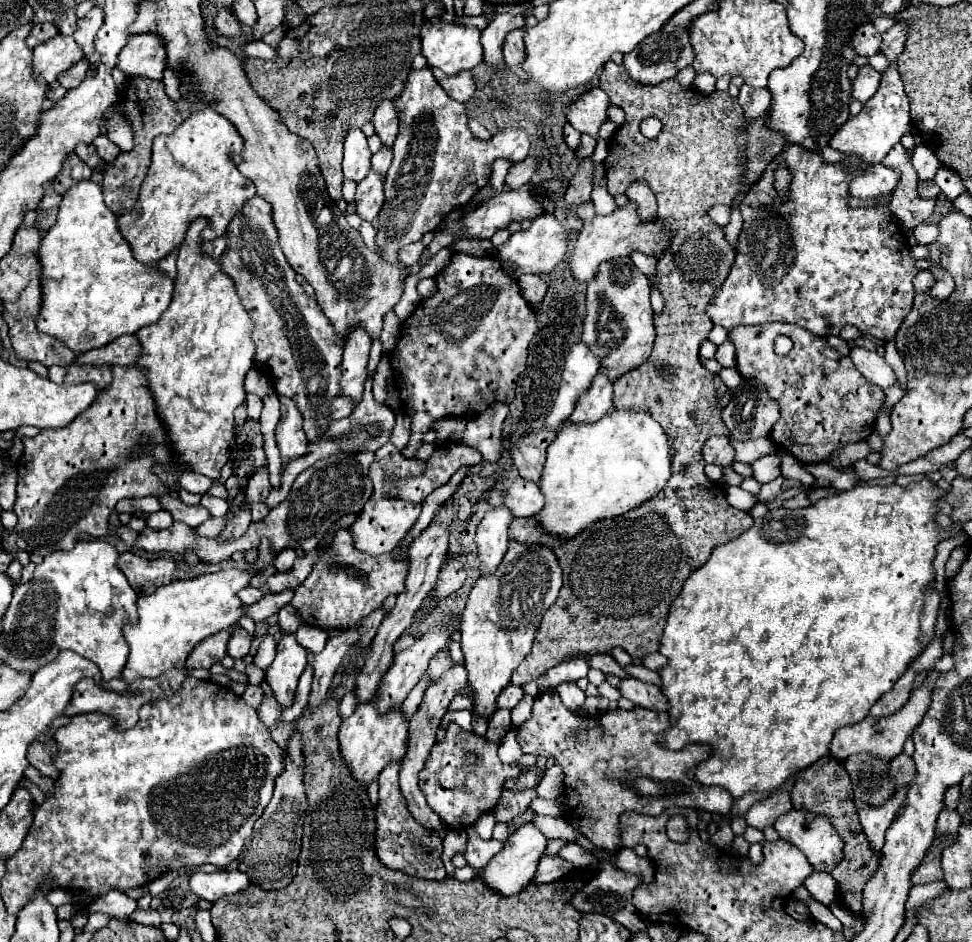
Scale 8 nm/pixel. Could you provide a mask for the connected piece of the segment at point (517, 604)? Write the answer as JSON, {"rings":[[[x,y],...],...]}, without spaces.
{"rings":[[[509,542],[509,550],[495,574],[477,580],[461,616],[461,648],[477,716],[491,718],[497,712],[499,694],[507,688],[515,668],[531,652],[537,626],[559,590],[561,568],[553,552],[517,542]]]}

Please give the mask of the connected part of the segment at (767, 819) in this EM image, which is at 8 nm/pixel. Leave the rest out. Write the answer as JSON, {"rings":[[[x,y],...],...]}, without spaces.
{"rings":[[[779,790],[771,796],[767,796],[765,800],[759,800],[755,802],[749,812],[745,814],[745,820],[749,826],[757,828],[757,830],[763,830],[765,826],[773,826],[773,822],[787,814],[789,810],[793,810],[793,804],[791,804],[791,792],[787,790]]]}

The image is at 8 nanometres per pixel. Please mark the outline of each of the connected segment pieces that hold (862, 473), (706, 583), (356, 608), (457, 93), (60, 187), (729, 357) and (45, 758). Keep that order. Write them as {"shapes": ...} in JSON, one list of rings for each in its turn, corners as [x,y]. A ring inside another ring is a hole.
{"shapes":[[[[861,460],[861,462],[857,462],[855,464],[857,466],[857,476],[859,476],[859,480],[861,482],[867,482],[867,480],[873,480],[873,478],[879,478],[879,476],[889,476],[891,472],[885,472],[885,470],[879,470],[877,466],[873,466],[873,464],[869,464],[869,462],[865,462],[865,460]]],[[[923,478],[921,482],[913,482],[909,486],[859,484],[853,490],[833,494],[801,510],[777,508],[763,518],[757,518],[755,524],[741,534],[741,538],[725,546],[717,546],[711,558],[687,578],[681,596],[677,596],[671,604],[663,636],[659,640],[659,652],[667,658],[667,666],[657,670],[657,674],[661,676],[661,692],[669,702],[671,726],[657,740],[657,744],[671,750],[681,750],[687,744],[709,744],[709,758],[689,770],[689,776],[695,782],[703,786],[721,786],[733,796],[733,800],[741,798],[749,790],[777,790],[793,774],[827,756],[835,730],[861,722],[869,714],[871,706],[897,682],[897,678],[905,672],[905,664],[909,664],[921,650],[917,640],[919,614],[923,610],[923,594],[927,584],[935,576],[933,558],[939,544],[939,526],[935,522],[935,514],[939,510],[935,504],[939,494],[939,488]]],[[[345,528],[345,532],[337,532],[337,536],[333,536],[333,548],[329,548],[329,552],[321,556],[307,580],[295,590],[291,606],[301,616],[303,624],[321,630],[353,628],[361,618],[369,616],[369,612],[381,608],[387,596],[397,594],[401,592],[401,588],[405,588],[403,584],[407,570],[407,554],[403,558],[395,558],[393,552],[377,558],[365,556],[353,548],[349,528]]],[[[433,70],[433,76],[441,84],[441,88],[457,102],[467,104],[475,94],[475,82],[473,82],[473,76],[469,70],[459,72],[457,76],[447,76],[441,70]]],[[[67,154],[61,172],[57,174],[57,178],[53,180],[53,190],[57,194],[63,194],[69,186],[73,186],[75,182],[81,182],[85,178],[91,178],[91,168],[77,156],[77,154]]],[[[723,342],[721,346],[717,346],[717,354],[715,354],[715,360],[725,368],[731,368],[735,366],[735,346],[731,342]]],[[[35,740],[35,744],[29,744],[29,748],[27,748],[27,762],[31,766],[35,766],[43,776],[57,780],[59,772],[53,764],[53,754],[55,754],[55,742]]]]}

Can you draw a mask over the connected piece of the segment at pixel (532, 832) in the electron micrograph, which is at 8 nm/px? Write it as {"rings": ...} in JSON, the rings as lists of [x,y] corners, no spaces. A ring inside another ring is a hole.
{"rings":[[[525,824],[523,828],[519,828],[517,832],[513,832],[513,836],[507,840],[507,844],[503,844],[503,850],[491,858],[491,862],[483,868],[479,880],[495,894],[501,896],[515,896],[519,892],[523,892],[523,888],[531,882],[533,872],[537,870],[539,858],[543,856],[547,838],[541,836],[541,832],[537,828],[533,828],[533,824]]]}

